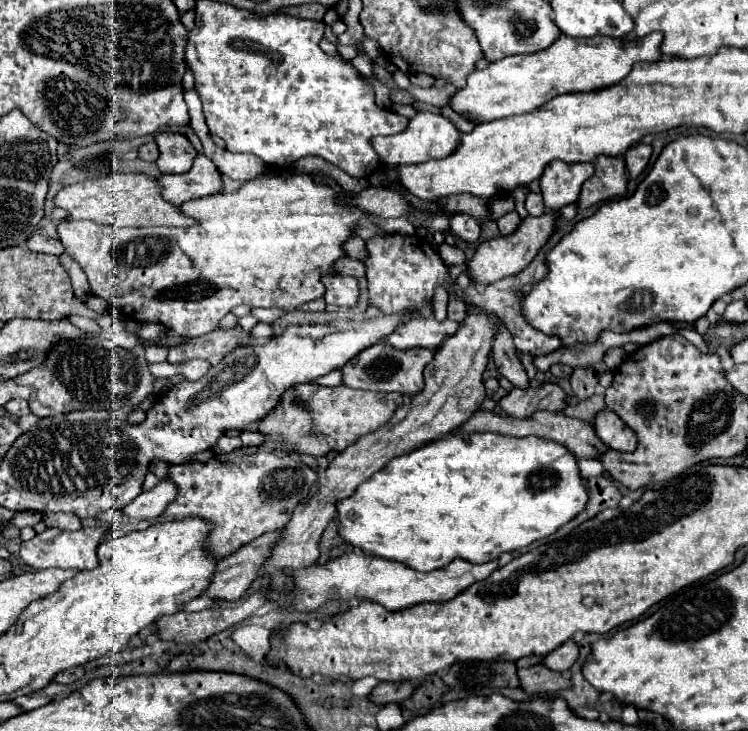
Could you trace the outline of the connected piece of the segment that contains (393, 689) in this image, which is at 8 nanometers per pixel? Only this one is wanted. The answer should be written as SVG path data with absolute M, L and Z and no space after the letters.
M380 682L378 686L372 688L372 692L368 694L368 700L380 706L390 704L390 702L400 704L412 692L414 692L414 686L410 682Z

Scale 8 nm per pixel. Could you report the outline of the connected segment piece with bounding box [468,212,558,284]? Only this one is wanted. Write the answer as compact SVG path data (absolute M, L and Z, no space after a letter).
M544 212L542 216L526 216L516 232L482 242L476 248L476 254L468 264L472 278L480 284L492 284L506 276L514 276L522 268L526 268L532 262L532 258L536 256L536 252L540 250L540 246L544 246L548 242L548 238L552 236L552 232L556 230L556 220L558 220L558 212Z

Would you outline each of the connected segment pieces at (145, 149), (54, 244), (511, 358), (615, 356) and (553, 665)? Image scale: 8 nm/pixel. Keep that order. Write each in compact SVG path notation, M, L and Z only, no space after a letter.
M154 140L138 148L138 156L140 156L142 160L150 160L150 162L152 162L152 160L156 160L156 158L158 158L158 154L160 154L160 152L158 152L158 146L156 146L156 142L154 142Z
M34 232L30 238L28 238L28 248L30 250L36 250L36 252L44 252L44 254L62 254L64 252L64 248L62 248L62 244L58 242L58 240L54 240L54 238L46 238L46 236L42 236L40 232Z
M500 322L494 344L492 344L492 358L496 362L496 370L508 378L512 382L514 388L530 388L530 380L526 376L526 370L518 358L518 352L514 348L512 342L512 334L508 332L508 328Z
M612 348L612 350L606 354L604 364L608 366L608 370L616 370L616 368L620 366L620 362L624 360L624 356L626 356L624 348Z
M566 640L564 644L560 644L560 648L546 654L542 658L542 664L554 672L568 672L568 666L572 666L576 658L578 658L578 646L572 640Z

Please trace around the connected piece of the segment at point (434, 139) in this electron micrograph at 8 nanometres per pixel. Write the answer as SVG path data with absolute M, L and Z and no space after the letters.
M418 112L414 118L408 120L408 126L402 132L392 136L376 136L372 138L370 144L380 156L380 162L388 166L396 166L396 164L420 164L430 158L444 158L452 154L456 142L460 142L460 132L450 120L446 120L442 114Z

